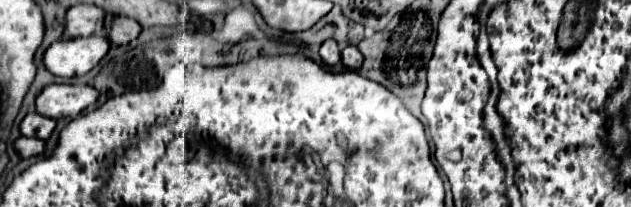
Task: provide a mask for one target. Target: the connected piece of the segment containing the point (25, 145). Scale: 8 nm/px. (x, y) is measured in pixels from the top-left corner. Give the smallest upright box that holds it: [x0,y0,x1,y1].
[16,137,46,157]

